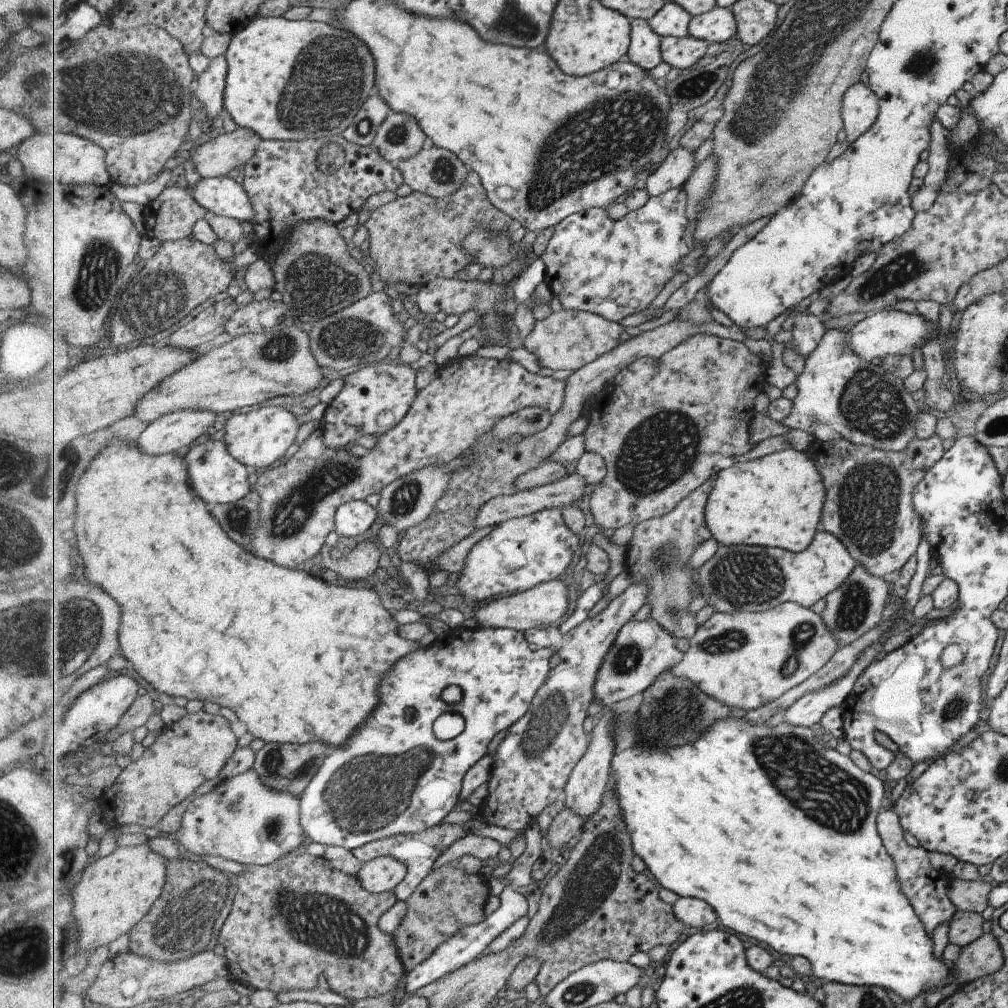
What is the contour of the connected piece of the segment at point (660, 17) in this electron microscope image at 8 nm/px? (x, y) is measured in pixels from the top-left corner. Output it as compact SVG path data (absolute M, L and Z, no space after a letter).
M667 2L665 6L653 18L648 21L651 28L662 37L674 36L685 38L689 35L690 24L693 17L690 11L683 6L672 2Z

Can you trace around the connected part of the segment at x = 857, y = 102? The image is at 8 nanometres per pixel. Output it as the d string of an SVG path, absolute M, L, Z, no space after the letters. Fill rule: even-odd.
M857 82L847 90L847 98L843 98L843 130L845 142L839 142L827 154L825 164L835 160L858 136L861 136L875 121L878 113L878 102L874 91L865 84Z

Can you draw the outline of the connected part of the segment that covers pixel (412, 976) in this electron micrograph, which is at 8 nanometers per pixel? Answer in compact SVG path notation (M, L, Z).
M509 886L507 890L504 890L500 897L502 898L502 903L501 908L497 912L487 915L487 918L481 924L477 924L477 926L467 926L467 928L459 930L459 934L455 934L455 938L449 938L447 942L443 942L429 958L426 958L421 964L418 964L411 972L406 974L407 992L415 994L423 986L427 986L431 982L437 982L437 980L445 978L447 974L453 974L453 972L461 970L471 960L481 957L495 938L499 938L517 920L527 916L527 909L529 908L529 904L527 904L528 898L516 892L513 886Z

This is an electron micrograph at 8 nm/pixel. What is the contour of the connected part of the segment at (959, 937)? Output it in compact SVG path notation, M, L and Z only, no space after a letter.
M955 911L949 921L947 942L963 947L982 935L983 918L974 912Z

